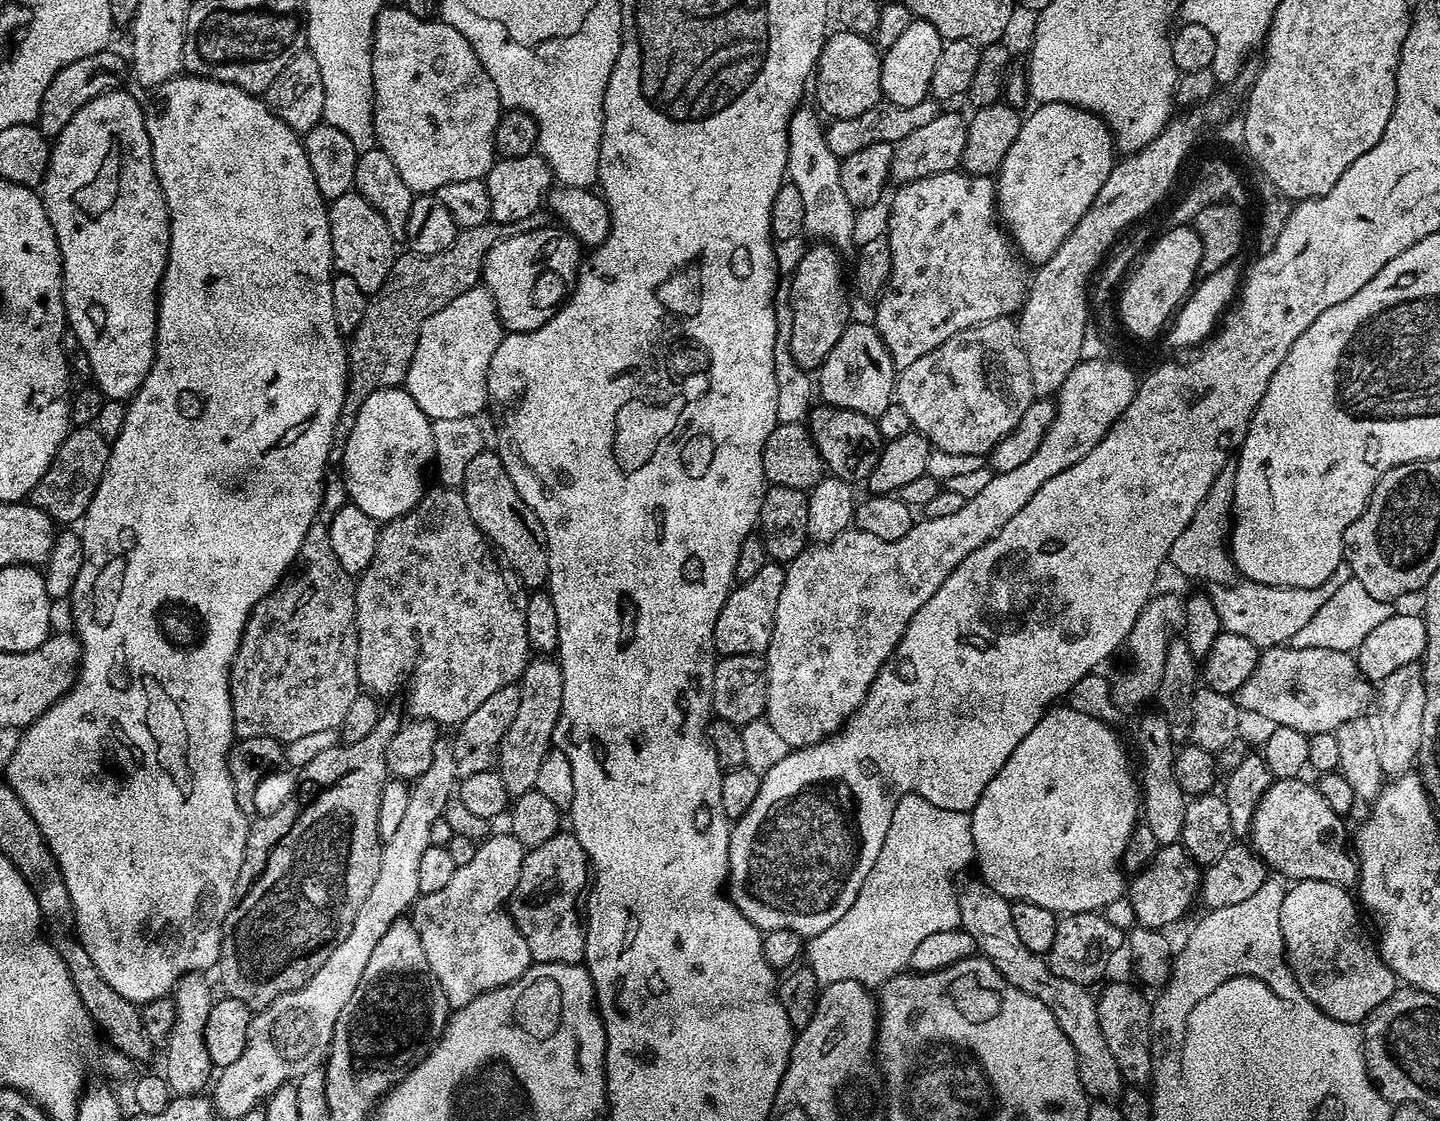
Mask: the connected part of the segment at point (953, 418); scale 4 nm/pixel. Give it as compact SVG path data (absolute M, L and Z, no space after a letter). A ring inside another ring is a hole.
M1010 316L994 318L978 326L970 326L954 338L946 338L942 346L922 354L918 362L899 369L896 377L895 403L910 414L915 431L921 432L933 449L954 455L984 456L1006 434L1020 425L1022 414L1034 399L1030 382L1030 362L1026 362L1024 348L1020 344L1017 321Z

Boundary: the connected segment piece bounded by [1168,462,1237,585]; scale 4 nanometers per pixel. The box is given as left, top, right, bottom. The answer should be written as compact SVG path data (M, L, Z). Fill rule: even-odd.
M1229 462L1226 466L1222 466L1218 478L1214 478L1214 486L1210 486L1206 498L1190 518L1190 524L1171 544L1169 565L1172 564L1180 573L1192 580L1206 580L1209 585L1227 584L1237 575L1236 565L1233 564L1229 549L1226 547L1226 541L1230 536L1235 477L1235 463Z

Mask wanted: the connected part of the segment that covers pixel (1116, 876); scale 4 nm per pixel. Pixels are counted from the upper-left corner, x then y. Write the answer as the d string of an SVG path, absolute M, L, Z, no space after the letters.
M1053 706L1040 717L1040 721L1018 742L1014 754L1006 758L1006 766L990 778L990 786L982 790L982 798L971 810L972 837L974 838L975 867L980 867L979 879L985 880L994 890L1009 902L1025 900L1034 902L1034 906L1046 906L1046 910L1057 914L1069 912L1100 912L1105 905L1121 899L1126 892L1126 876L1122 871L1121 860L1128 844L1133 838L1133 832L1138 825L1138 813L1141 811L1141 793L1138 791L1138 776L1132 773L1132 764L1128 761L1128 752L1122 741L1116 737L1111 723L1094 718L1085 712L1079 712L1067 706Z

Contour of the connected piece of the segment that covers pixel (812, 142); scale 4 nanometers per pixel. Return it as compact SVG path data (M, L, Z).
M801 106L795 108L792 117L788 123L788 170L787 179L794 186L798 186L798 194L802 194L802 207L804 209L804 232L807 235L816 237L817 241L823 242L837 250L851 249L853 247L852 239L856 236L856 216L857 209L850 206L850 202L846 198L846 193L842 191L842 174L840 173L841 157L834 154L834 150L830 150L830 146L826 142L824 133L825 125L822 123L822 116L815 107Z

